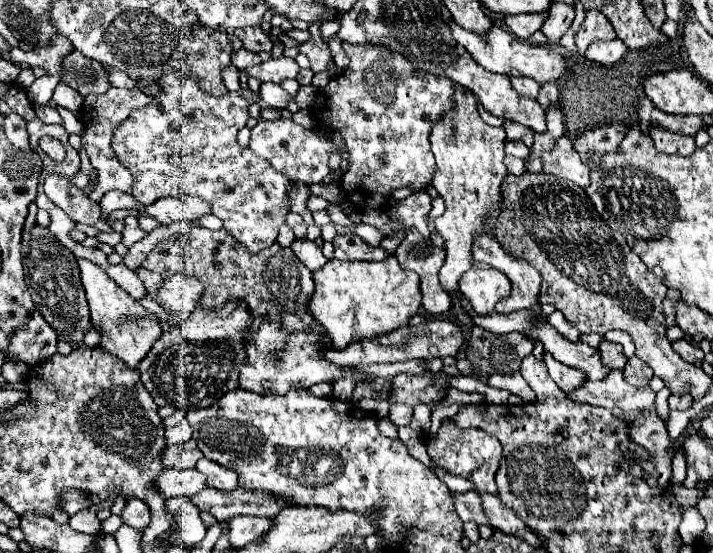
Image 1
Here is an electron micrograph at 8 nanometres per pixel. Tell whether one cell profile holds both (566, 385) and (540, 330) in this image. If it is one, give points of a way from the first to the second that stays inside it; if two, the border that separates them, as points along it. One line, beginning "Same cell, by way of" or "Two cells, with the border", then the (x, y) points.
Two cells, with the border (544, 350), (549, 352), (550, 356), (554, 357), (554, 360), (586, 373), (587, 380)

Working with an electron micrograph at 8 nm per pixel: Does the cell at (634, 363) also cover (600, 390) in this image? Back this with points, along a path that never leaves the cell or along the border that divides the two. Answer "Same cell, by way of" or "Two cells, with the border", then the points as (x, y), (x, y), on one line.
Two cells, with the border (622, 370), (623, 377), (629, 385), (633, 385), (633, 387), (638, 388), (649, 386)

